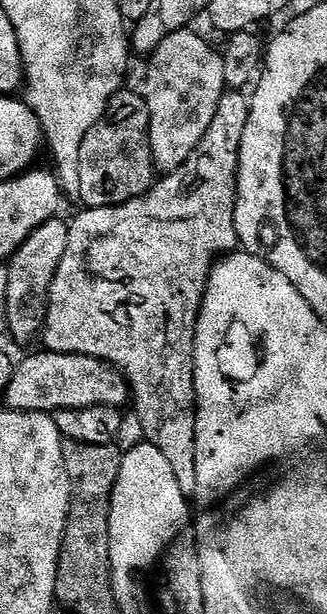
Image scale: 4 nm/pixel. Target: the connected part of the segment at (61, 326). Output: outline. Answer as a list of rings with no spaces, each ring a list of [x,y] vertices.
[[[227,90],[220,98],[220,106],[216,106],[216,114],[212,117],[212,126],[208,126],[208,134],[200,138],[200,146],[175,172],[167,172],[143,196],[132,198],[120,206],[107,208],[86,208],[75,220],[69,221],[68,250],[64,250],[64,258],[60,258],[60,266],[56,270],[56,278],[52,278],[50,300],[46,304],[46,318],[42,321],[40,340],[49,351],[64,354],[84,354],[92,358],[107,360],[122,372],[122,376],[130,383],[132,411],[138,415],[144,425],[145,443],[156,446],[164,459],[172,465],[172,474],[176,474],[176,482],[180,482],[180,490],[184,490],[187,498],[194,496],[196,490],[196,390],[194,389],[194,327],[198,321],[198,311],[202,308],[202,299],[206,293],[206,283],[210,271],[216,261],[235,251],[239,247],[236,234],[236,202],[238,201],[238,159],[240,158],[240,142],[244,142],[244,126],[248,126],[250,101],[247,93],[242,90]]]

